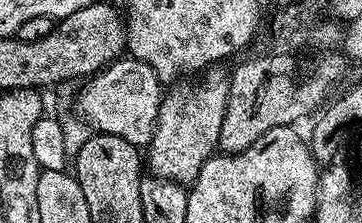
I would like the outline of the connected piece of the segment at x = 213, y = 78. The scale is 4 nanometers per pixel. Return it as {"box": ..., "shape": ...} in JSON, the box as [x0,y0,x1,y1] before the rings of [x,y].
{"box":[144,69,230,185],"shape":[[[222,69],[207,70],[199,83],[175,82],[163,94],[158,124],[144,151],[144,163],[151,176],[189,185],[196,181],[204,161],[218,151],[220,128],[224,125],[224,109],[228,109],[230,92],[227,72],[218,70]]]}

